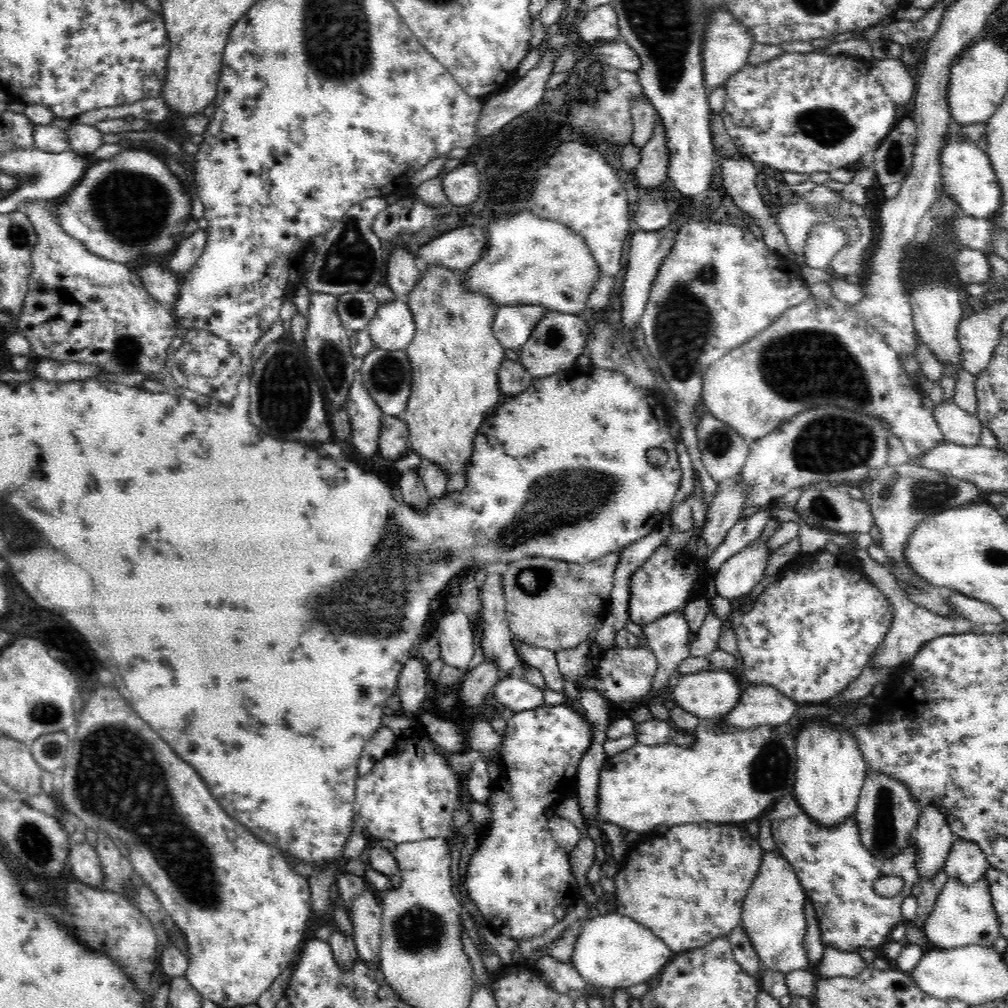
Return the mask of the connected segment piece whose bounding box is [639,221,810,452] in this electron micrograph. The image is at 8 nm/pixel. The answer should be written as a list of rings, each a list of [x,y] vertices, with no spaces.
[[[701,221],[679,229],[670,254],[658,268],[639,322],[652,358],[676,396],[664,399],[664,406],[678,421],[688,452],[698,450],[694,412],[708,367],[810,296],[809,289],[789,280],[792,274],[782,268],[776,254],[746,227]]]

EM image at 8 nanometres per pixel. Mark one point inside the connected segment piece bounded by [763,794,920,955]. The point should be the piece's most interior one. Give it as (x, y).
(837, 871)

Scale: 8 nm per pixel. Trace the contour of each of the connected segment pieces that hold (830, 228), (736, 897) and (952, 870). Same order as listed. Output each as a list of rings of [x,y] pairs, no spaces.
[[[819,223],[810,230],[804,249],[805,264],[828,272],[832,258],[842,250],[848,234],[833,225]]]
[[[688,822],[684,826],[674,826],[670,828],[666,834],[656,834],[656,838],[647,838],[644,836],[640,842],[631,844],[629,857],[627,858],[626,866],[614,876],[617,896],[616,906],[618,906],[618,913],[630,917],[646,928],[649,928],[656,936],[659,936],[669,947],[673,950],[674,954],[680,952],[700,948],[707,945],[718,937],[728,937],[729,932],[741,922],[741,912],[743,902],[745,901],[747,890],[750,888],[762,862],[762,854],[764,850],[760,847],[758,839],[749,835],[747,832],[742,832],[740,828],[734,824],[718,824],[713,822]]]
[[[955,839],[944,870],[949,877],[972,886],[974,882],[986,877],[989,866],[987,856],[975,842]]]

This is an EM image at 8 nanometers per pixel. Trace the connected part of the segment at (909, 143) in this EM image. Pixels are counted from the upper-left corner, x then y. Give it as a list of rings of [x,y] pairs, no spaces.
[[[911,115],[898,118],[894,129],[878,146],[873,160],[875,174],[881,186],[904,182],[912,168],[917,144],[916,123]]]

